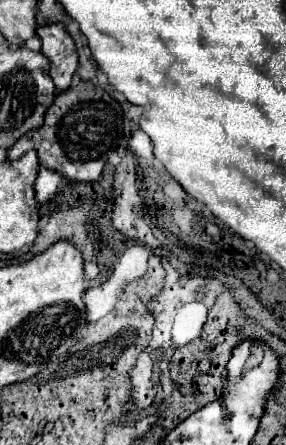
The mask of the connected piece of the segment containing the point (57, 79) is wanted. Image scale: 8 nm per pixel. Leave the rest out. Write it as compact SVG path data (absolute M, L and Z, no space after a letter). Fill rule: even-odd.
M46 24L36 30L36 36L42 42L42 54L50 60L50 78L54 80L56 90L68 90L72 76L78 68L78 54L74 40L64 30L62 24Z

